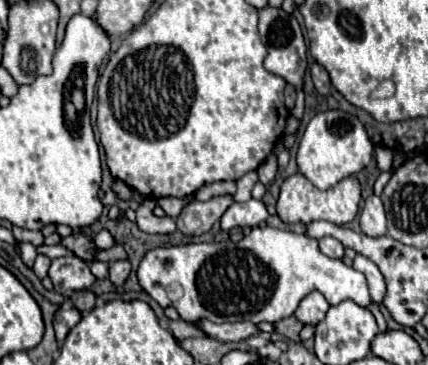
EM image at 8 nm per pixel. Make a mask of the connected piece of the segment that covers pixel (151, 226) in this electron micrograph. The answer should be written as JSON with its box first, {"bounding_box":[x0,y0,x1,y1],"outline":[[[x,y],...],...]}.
{"bounding_box":[135,200,175,234],"outline":[[[143,200],[141,206],[135,210],[137,214],[137,226],[147,232],[147,234],[171,234],[175,232],[175,220],[165,216],[165,218],[159,218],[153,214],[157,202],[155,200]]]}

